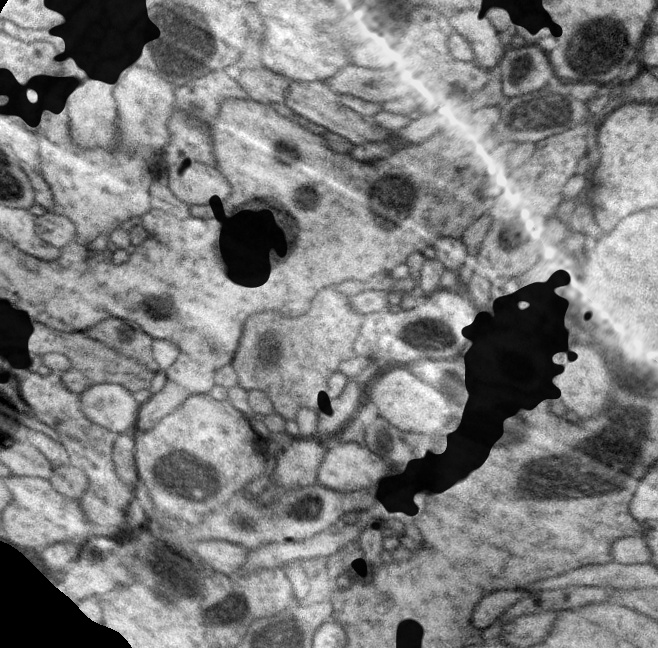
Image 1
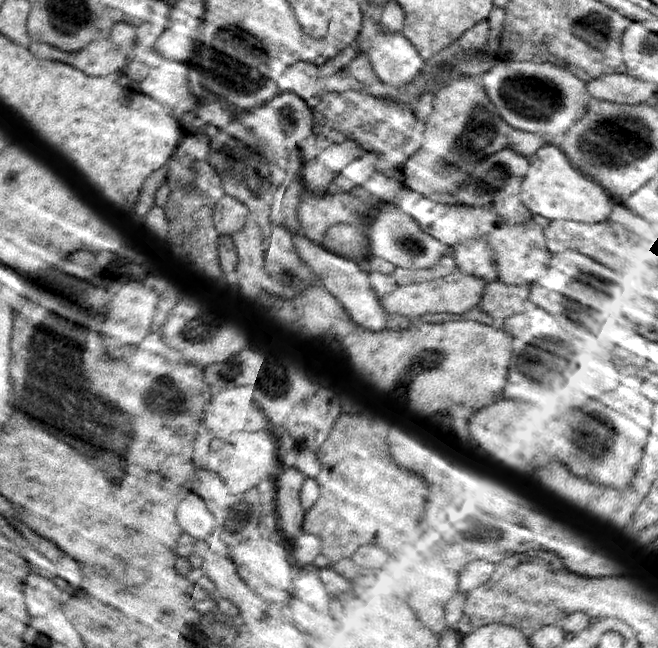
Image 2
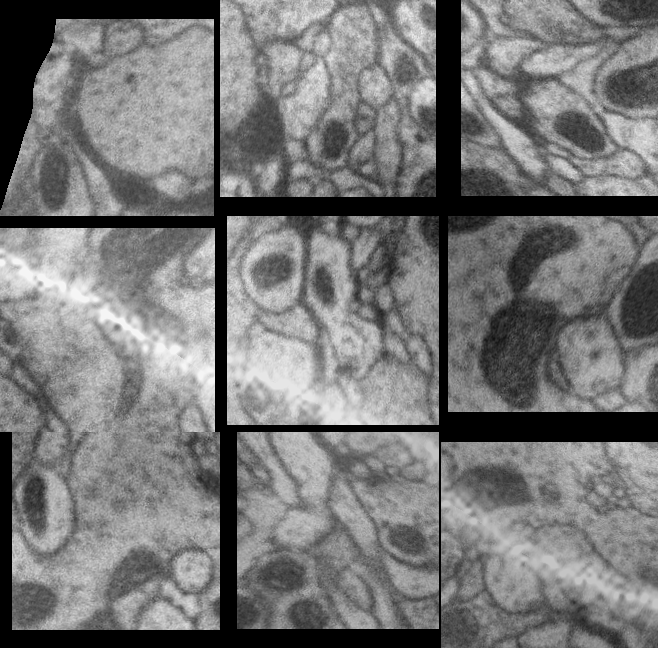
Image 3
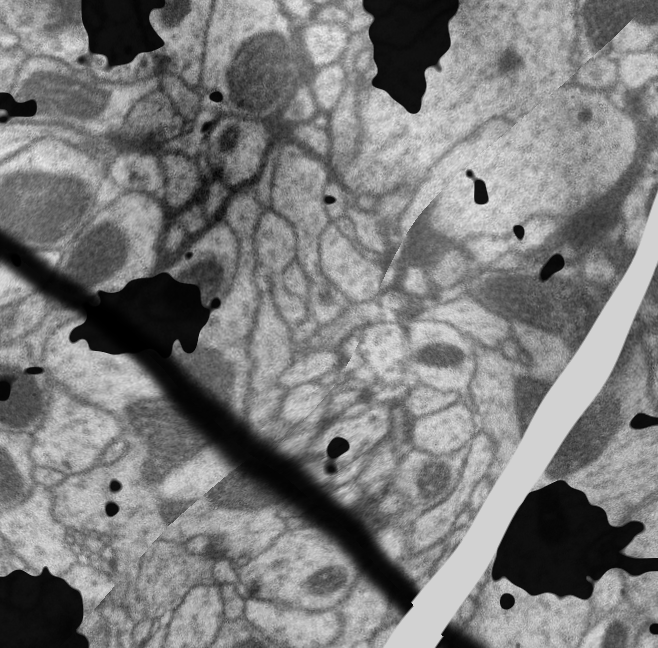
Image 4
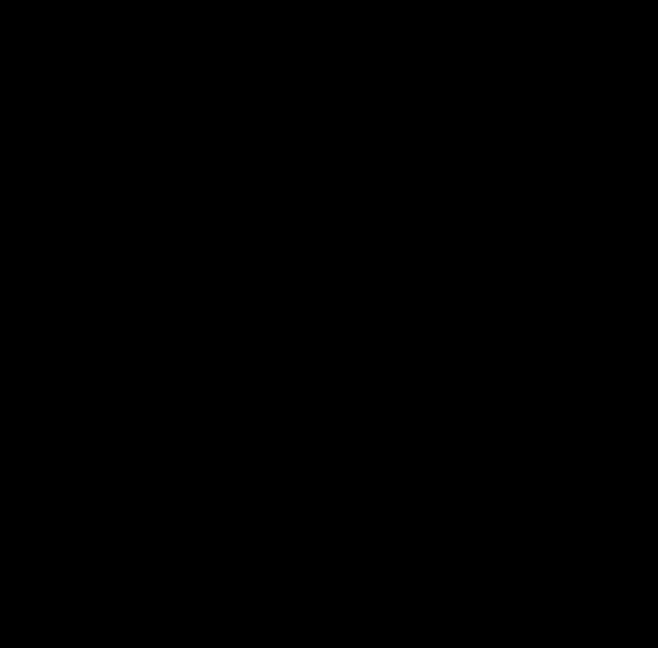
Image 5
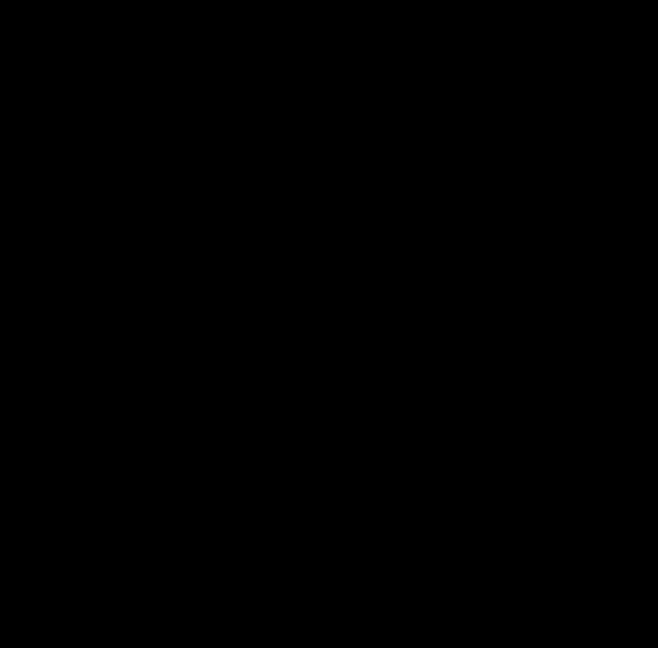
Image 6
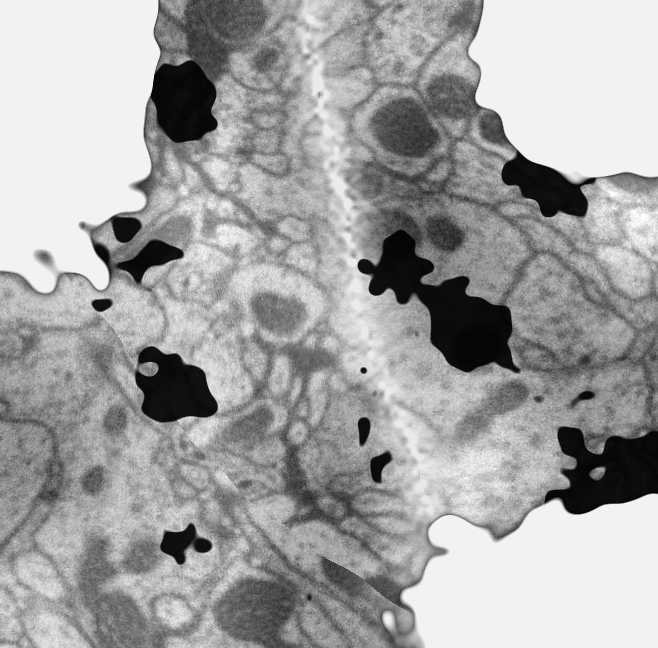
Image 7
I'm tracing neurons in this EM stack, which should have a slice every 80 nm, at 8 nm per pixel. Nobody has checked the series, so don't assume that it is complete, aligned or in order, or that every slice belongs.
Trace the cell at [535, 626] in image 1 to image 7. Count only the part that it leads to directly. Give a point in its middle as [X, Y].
[35, 571]

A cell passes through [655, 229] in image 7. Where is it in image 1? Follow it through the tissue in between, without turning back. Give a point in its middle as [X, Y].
[179, 41]

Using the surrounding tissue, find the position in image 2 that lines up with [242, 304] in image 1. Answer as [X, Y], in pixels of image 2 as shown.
[448, 472]

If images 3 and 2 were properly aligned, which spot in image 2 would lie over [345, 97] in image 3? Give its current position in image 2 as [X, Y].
[197, 243]

